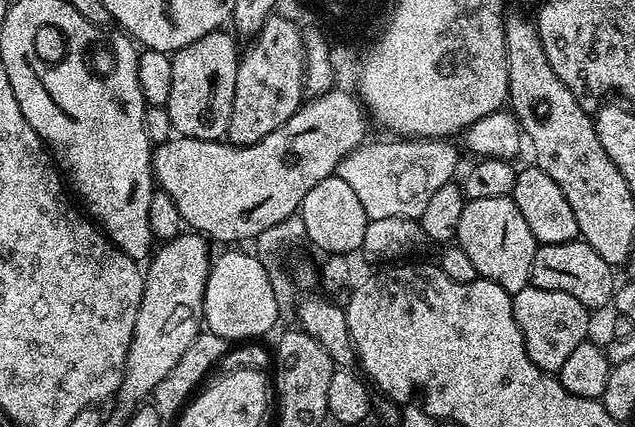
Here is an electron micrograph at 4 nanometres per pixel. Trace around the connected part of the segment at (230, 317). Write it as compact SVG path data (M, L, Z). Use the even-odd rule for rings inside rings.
M228 250L213 259L205 285L203 323L205 329L214 335L222 336L229 342L246 342L262 338L275 324L279 323L274 291L267 265L253 253Z

